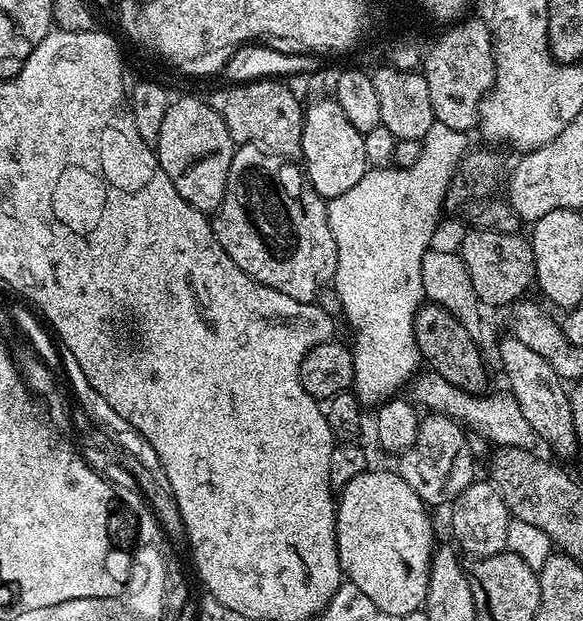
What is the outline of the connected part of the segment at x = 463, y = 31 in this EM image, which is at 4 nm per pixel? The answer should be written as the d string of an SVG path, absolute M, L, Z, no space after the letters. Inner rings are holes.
M465 18L457 21L444 31L436 39L436 44L427 48L423 64L422 74L426 85L430 89L430 101L432 102L432 118L448 125L452 129L465 133L471 132L480 122L481 105L492 89L495 80L495 57L492 45L491 26L480 19Z

